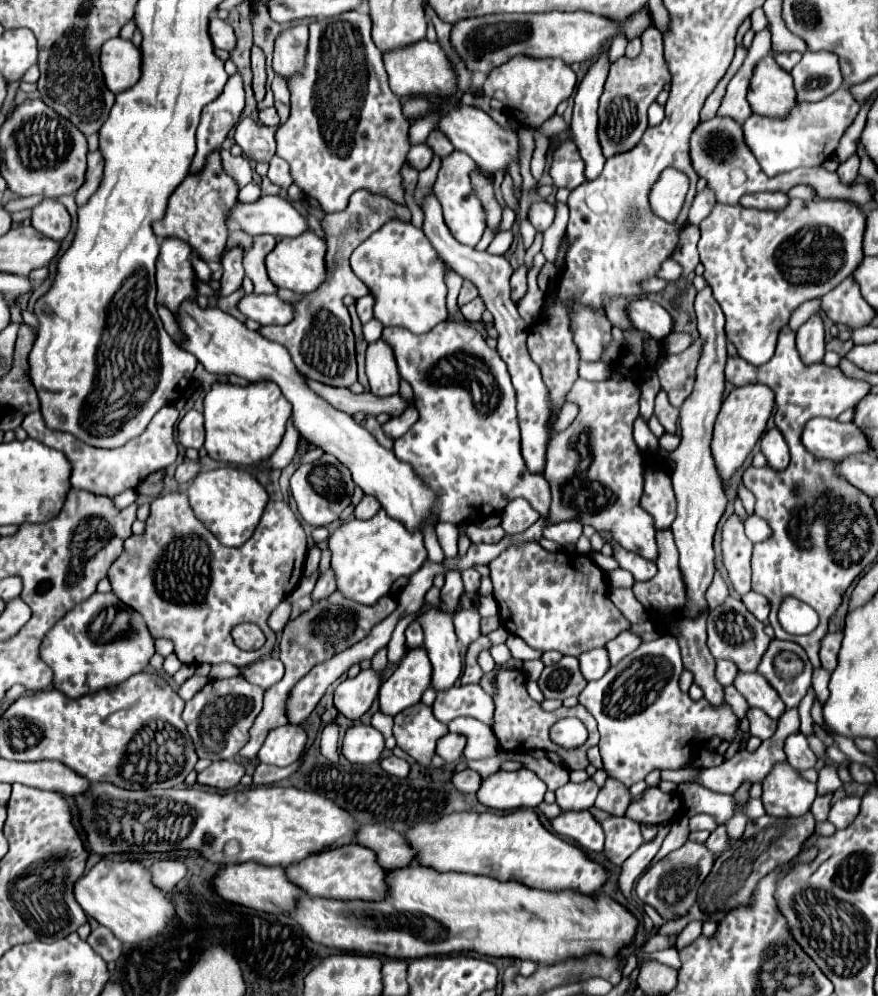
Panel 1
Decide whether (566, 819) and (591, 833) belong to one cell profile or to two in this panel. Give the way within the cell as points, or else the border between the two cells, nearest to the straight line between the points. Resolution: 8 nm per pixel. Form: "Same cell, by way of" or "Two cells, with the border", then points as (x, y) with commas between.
Same cell, by way of (591, 829)

